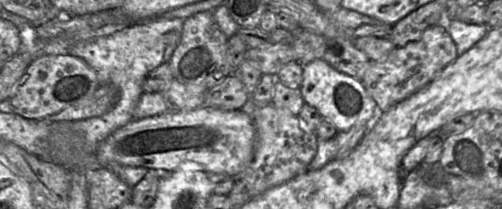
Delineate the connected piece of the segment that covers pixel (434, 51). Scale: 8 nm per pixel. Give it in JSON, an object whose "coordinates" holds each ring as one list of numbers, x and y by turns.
{"coordinates":[[435,25,424,30,418,39,396,47,383,60,371,62,362,83,378,110,385,112,427,86,457,57,457,48,451,36,446,29]]}

